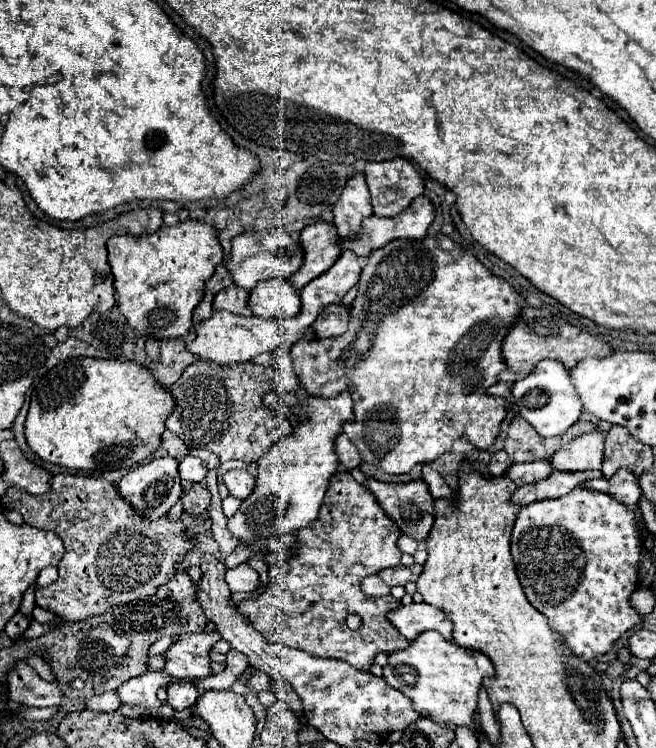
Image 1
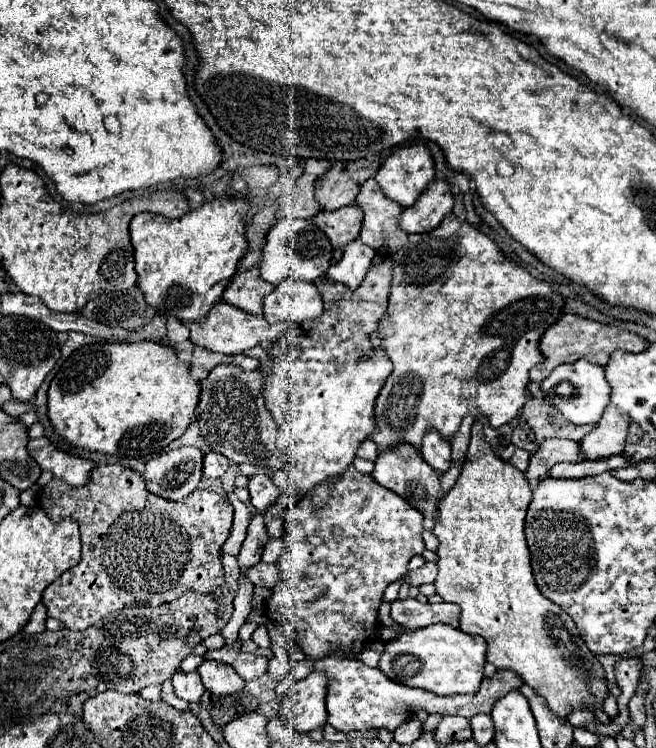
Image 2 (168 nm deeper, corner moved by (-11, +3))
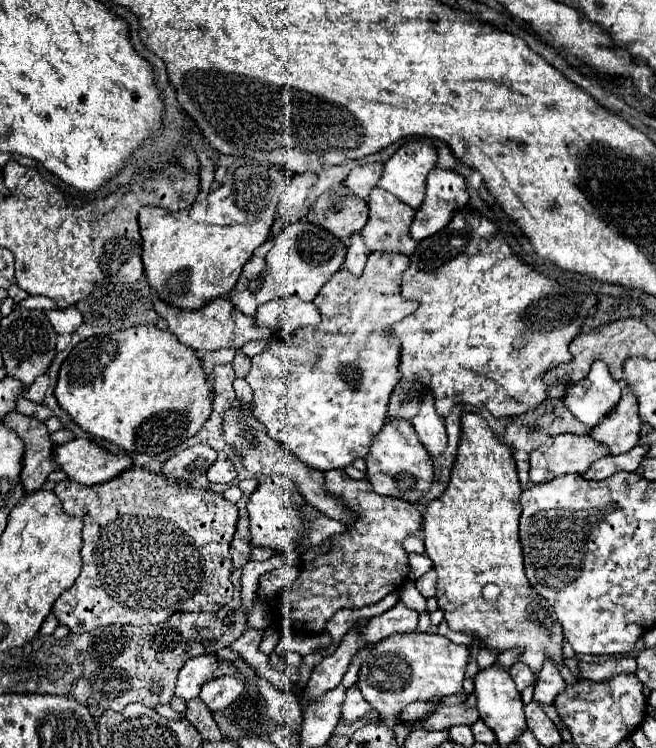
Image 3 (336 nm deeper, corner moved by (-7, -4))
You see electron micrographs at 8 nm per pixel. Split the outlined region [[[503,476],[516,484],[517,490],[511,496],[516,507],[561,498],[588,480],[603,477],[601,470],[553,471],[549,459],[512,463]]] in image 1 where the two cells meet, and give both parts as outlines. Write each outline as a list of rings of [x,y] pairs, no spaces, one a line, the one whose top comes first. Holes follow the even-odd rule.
[[[543,459],[527,463],[512,463],[503,476],[512,480],[517,488],[521,488],[525,484],[533,484],[544,480],[552,472],[553,468],[549,459]]]
[[[601,470],[579,472],[553,471],[544,480],[525,484],[512,493],[511,502],[516,507],[526,507],[540,500],[561,498],[588,480],[603,477]]]

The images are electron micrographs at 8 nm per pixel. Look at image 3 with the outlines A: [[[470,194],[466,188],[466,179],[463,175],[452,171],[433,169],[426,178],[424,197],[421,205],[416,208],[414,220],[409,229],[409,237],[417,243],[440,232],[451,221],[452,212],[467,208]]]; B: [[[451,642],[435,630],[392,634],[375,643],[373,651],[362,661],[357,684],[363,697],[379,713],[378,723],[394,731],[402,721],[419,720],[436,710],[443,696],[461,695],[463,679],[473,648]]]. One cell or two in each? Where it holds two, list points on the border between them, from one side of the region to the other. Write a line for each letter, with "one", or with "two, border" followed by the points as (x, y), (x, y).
A: one
B: two, border (439, 700), (433, 698), (426, 702), (409, 703), (402, 710), (399, 717), (401, 721)

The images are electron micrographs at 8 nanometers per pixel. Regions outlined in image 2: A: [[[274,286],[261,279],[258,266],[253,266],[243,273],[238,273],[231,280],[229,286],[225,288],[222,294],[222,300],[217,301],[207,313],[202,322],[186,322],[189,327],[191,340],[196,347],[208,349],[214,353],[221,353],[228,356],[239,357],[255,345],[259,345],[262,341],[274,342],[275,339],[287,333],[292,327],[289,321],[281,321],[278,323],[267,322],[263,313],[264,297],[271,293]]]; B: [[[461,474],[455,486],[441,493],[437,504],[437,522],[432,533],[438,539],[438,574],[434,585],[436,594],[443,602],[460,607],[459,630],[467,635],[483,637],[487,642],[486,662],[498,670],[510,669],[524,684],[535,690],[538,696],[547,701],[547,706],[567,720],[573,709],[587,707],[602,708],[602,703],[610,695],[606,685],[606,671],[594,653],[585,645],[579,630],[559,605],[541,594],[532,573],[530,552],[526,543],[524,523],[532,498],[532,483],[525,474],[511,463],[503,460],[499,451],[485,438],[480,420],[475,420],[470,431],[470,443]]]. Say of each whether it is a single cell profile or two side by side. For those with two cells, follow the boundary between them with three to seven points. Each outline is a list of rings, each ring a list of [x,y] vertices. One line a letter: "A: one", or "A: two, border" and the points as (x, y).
A: two, border (222, 300), (234, 304), (249, 313), (261, 315)
B: one

